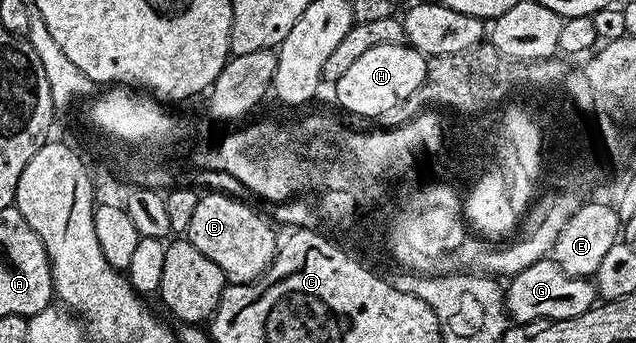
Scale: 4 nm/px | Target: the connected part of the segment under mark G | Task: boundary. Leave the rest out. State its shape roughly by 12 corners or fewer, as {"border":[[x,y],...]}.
{"border":[[551,259],[508,278],[517,323],[571,319],[597,300],[590,278]]}

